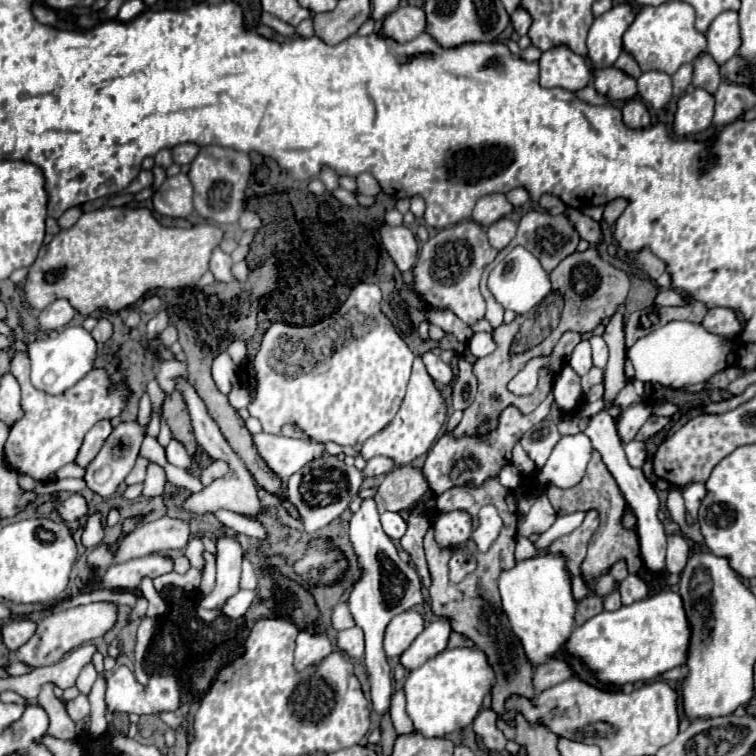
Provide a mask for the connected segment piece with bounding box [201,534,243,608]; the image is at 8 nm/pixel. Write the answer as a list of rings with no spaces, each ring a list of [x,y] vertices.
[[[221,534],[217,538],[217,586],[201,600],[205,608],[223,608],[225,600],[239,590],[243,548],[237,534]]]

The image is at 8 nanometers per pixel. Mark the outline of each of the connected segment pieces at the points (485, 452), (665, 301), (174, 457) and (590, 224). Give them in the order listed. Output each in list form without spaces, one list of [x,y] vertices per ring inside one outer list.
[[[553,392],[547,394],[547,398],[541,402],[541,406],[531,412],[531,414],[521,414],[515,406],[505,408],[505,412],[501,412],[501,416],[497,416],[497,428],[485,432],[485,436],[453,436],[453,432],[447,432],[443,436],[439,436],[439,440],[435,442],[435,446],[429,450],[429,456],[423,464],[423,472],[431,484],[431,490],[435,496],[439,496],[441,492],[453,488],[453,486],[461,486],[461,484],[469,484],[471,488],[479,488],[481,484],[485,484],[489,478],[499,476],[499,472],[511,464],[511,448],[513,444],[537,422],[541,422],[547,414],[549,408],[553,404]]]
[[[665,288],[665,290],[659,290],[659,294],[655,296],[655,304],[657,306],[677,306],[677,304],[683,304],[683,294],[675,292],[673,288]]]
[[[171,438],[168,446],[165,449],[166,456],[169,458],[169,462],[173,462],[175,466],[179,468],[187,468],[189,462],[191,462],[191,457],[187,455],[184,446],[175,438]]]
[[[567,208],[567,214],[569,214],[571,224],[577,228],[579,236],[581,236],[583,240],[587,240],[591,246],[597,246],[597,244],[603,242],[603,232],[601,232],[599,222],[595,222],[593,218],[581,214],[581,212],[575,210],[575,208]]]

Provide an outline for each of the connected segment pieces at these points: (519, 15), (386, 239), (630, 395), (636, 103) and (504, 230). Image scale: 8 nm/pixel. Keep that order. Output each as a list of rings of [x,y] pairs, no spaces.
[[[519,8],[510,15],[510,18],[515,32],[519,32],[521,36],[525,36],[527,30],[529,30],[529,26],[532,24],[531,16],[525,10]]]
[[[387,222],[377,224],[377,230],[381,234],[381,242],[397,268],[401,272],[411,270],[417,260],[417,240],[413,232],[407,226],[391,226]]]
[[[629,380],[625,384],[625,388],[615,396],[613,404],[619,404],[619,406],[629,406],[633,402],[641,402],[641,398],[644,396],[644,383],[639,380]]]
[[[631,98],[623,106],[623,120],[629,128],[645,128],[651,122],[651,114],[649,108],[643,104],[643,100]]]
[[[501,218],[501,220],[497,220],[497,224],[491,224],[487,228],[489,244],[499,250],[503,250],[513,240],[515,234],[517,234],[517,222],[513,222],[509,218]]]

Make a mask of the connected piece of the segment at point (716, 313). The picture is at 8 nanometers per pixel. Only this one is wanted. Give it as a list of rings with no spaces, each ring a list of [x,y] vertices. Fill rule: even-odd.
[[[711,308],[703,320],[703,326],[709,332],[723,336],[737,336],[741,330],[737,314],[731,308]]]

